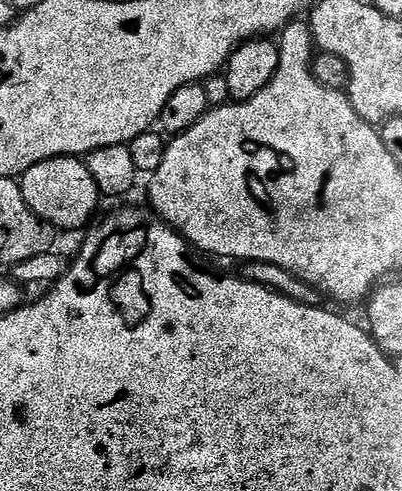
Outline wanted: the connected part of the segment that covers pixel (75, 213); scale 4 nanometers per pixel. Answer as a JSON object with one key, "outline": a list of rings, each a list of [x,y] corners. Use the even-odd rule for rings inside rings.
{"outline":[[[78,156],[44,160],[21,175],[20,185],[28,208],[32,208],[37,218],[43,218],[59,231],[89,227],[90,217],[97,212],[100,203],[96,180],[92,180],[92,172],[88,172],[85,161]]]}

